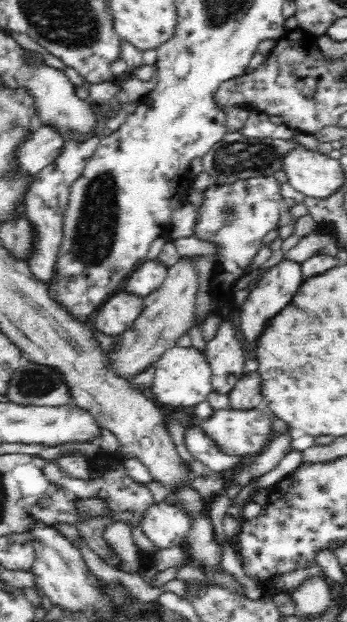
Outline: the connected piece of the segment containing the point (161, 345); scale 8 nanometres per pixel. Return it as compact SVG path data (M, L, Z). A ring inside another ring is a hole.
M183 257L175 265L169 267L163 284L144 298L142 313L136 318L134 327L118 336L119 346L115 352L107 353L112 359L113 367L126 378L131 379L144 371L150 363L160 359L163 351L176 345L176 341L193 327L196 309L196 293L198 293L198 271L192 265L192 258Z

